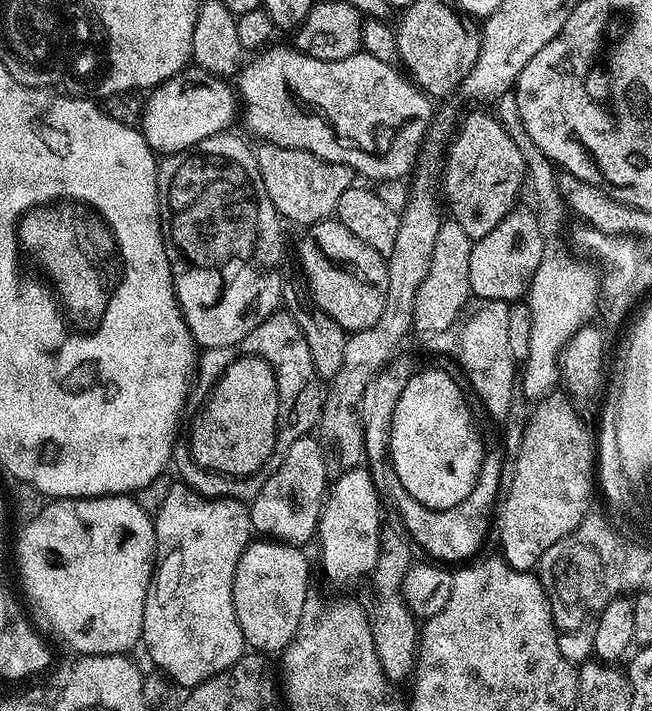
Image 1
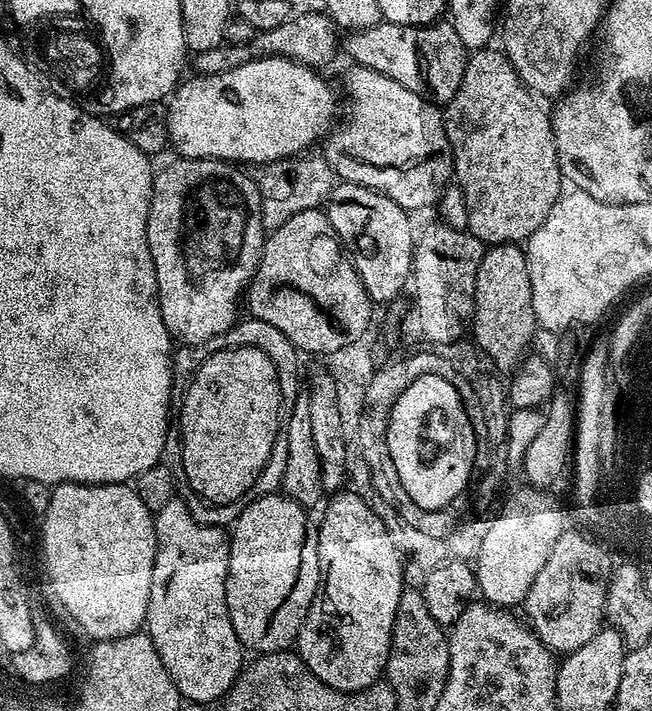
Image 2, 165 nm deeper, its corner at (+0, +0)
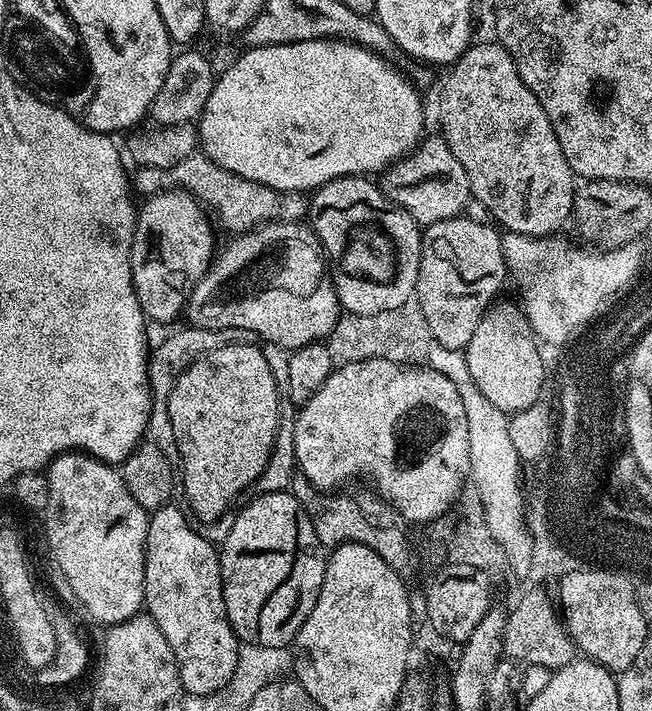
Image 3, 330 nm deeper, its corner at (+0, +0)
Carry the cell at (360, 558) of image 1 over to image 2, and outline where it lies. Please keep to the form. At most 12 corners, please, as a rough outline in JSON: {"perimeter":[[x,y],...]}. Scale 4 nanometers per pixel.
{"perimeter":[[340,490],[298,655],[351,694],[381,679],[406,590],[375,507]]}

